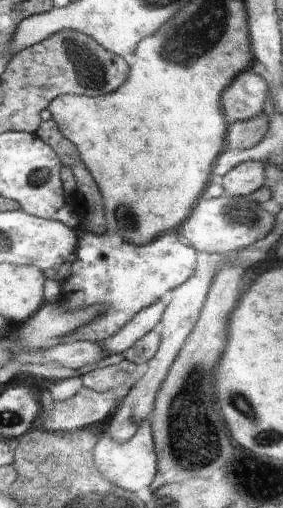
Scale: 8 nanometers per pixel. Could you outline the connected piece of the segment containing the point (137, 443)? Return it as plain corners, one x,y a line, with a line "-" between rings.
147,422
141,423
140,429
135,433
135,438
131,438
131,442
127,442
127,444
113,444
113,440
109,438
107,432
99,437
99,442
95,446
95,464
97,464
99,472
103,474
103,478
111,480
113,484
117,484
125,490
135,490
135,492
147,488
153,482
153,476
157,470
157,456
155,456
155,448
153,448
151,428

